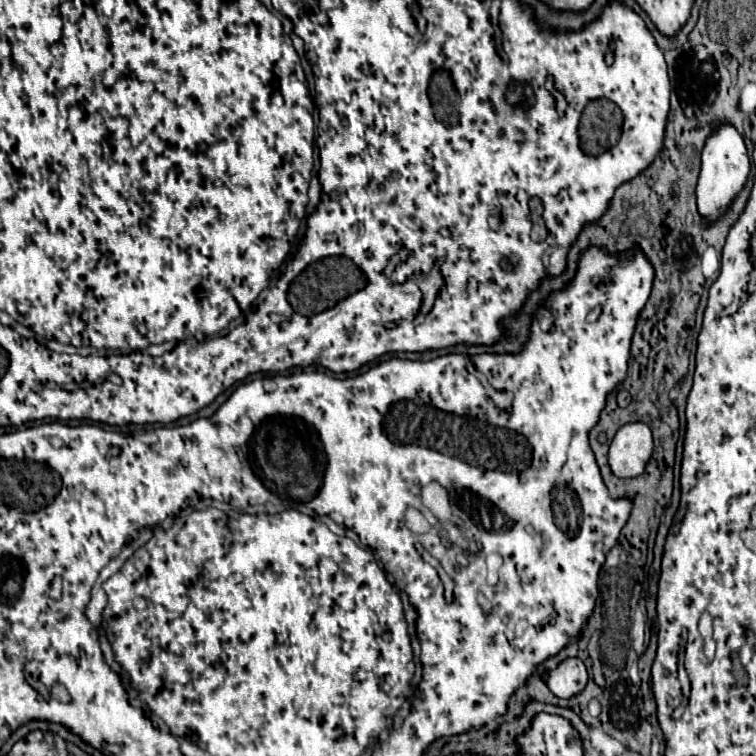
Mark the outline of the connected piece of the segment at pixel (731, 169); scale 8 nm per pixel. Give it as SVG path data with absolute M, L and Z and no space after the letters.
M719 123L713 129L713 133L707 137L701 153L699 181L697 181L699 213L709 221L717 219L733 203L735 195L743 189L749 177L749 171L751 171L751 161L741 133L731 123Z

